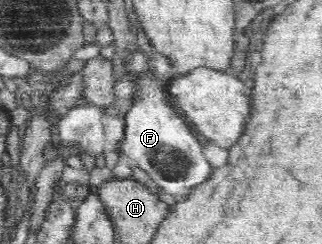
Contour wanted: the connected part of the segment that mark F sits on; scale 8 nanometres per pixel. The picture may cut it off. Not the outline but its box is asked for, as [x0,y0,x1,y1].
[121,77,212,198]

